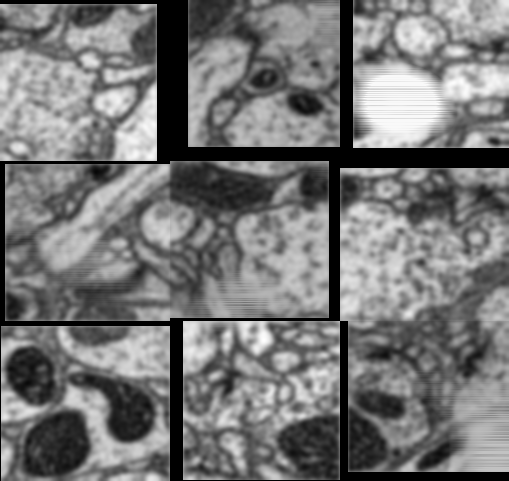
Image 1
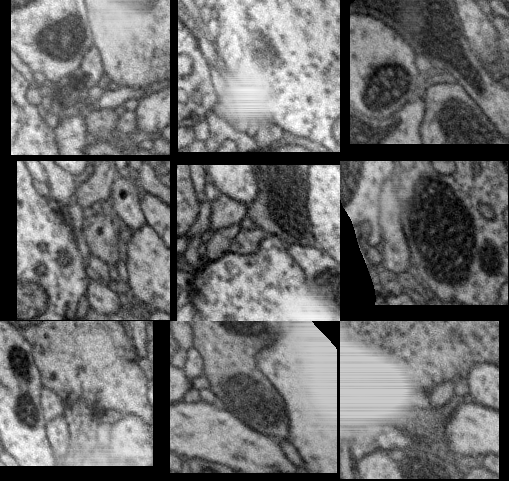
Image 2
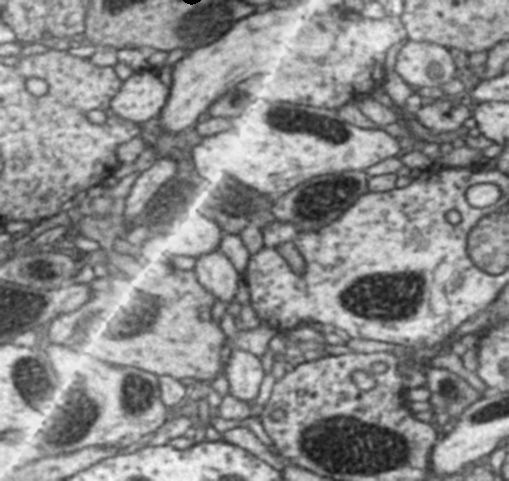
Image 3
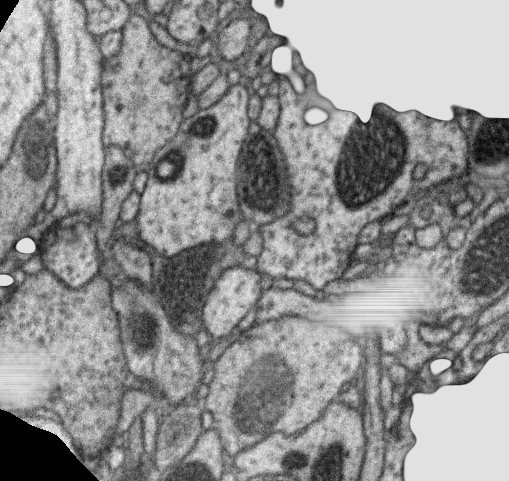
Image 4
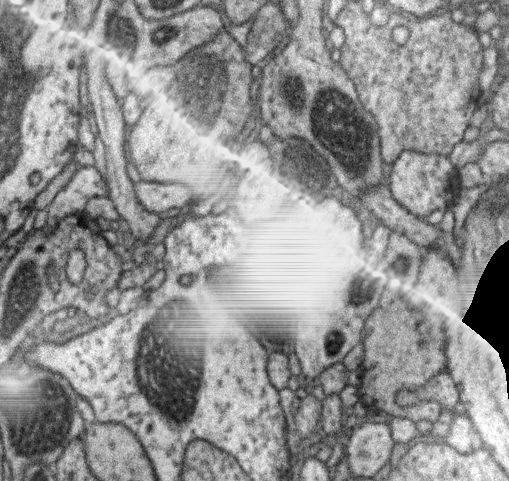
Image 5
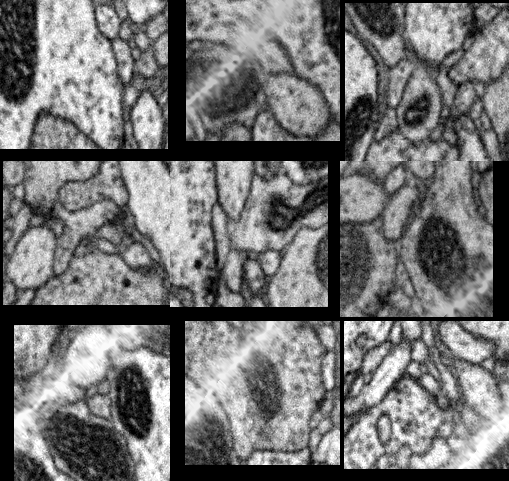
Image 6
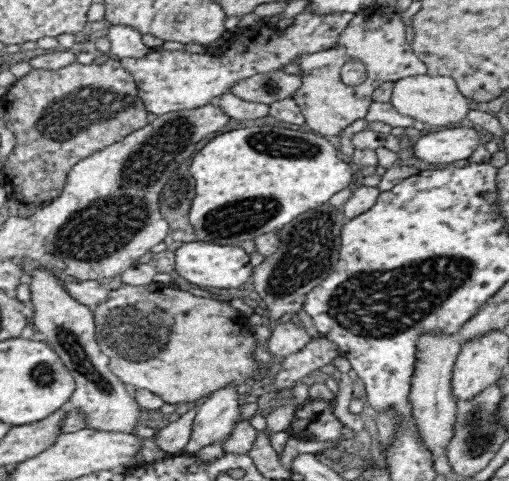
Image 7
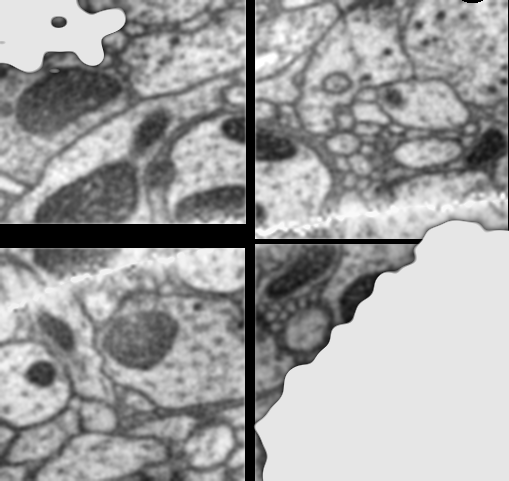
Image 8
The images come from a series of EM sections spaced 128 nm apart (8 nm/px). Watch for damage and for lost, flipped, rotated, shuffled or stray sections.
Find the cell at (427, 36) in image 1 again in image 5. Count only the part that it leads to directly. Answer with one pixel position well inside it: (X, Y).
(371, 445)

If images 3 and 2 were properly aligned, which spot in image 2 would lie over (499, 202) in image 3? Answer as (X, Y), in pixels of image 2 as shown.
(68, 280)

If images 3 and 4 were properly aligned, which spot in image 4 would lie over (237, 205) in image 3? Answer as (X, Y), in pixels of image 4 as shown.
(219, 246)

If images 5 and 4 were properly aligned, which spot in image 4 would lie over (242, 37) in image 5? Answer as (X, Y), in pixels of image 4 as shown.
(210, 435)

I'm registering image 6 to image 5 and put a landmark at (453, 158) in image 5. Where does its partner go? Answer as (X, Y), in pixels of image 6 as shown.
(306, 451)

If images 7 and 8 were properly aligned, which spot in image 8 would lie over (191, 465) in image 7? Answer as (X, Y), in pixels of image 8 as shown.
(189, 470)

